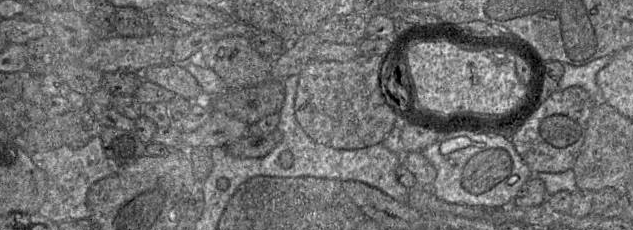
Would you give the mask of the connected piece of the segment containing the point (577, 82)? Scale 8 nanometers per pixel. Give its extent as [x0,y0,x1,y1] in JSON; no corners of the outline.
[558,55,613,104]

